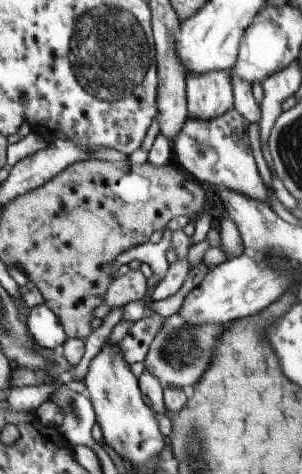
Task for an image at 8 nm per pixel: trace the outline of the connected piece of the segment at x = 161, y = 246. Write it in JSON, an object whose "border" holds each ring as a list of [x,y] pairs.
{"border":[[[165,227],[162,230],[161,239],[157,243],[147,242],[134,246],[132,249],[122,252],[117,258],[111,262],[111,268],[109,273],[112,278],[117,278],[116,271],[121,264],[129,264],[132,260],[136,260],[138,263],[147,264],[151,269],[151,272],[155,278],[155,282],[159,282],[165,272],[167,272],[167,261],[165,261],[165,252],[169,248],[170,236],[172,231]]]}

